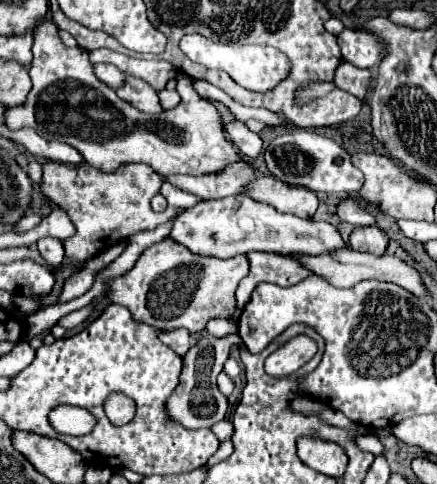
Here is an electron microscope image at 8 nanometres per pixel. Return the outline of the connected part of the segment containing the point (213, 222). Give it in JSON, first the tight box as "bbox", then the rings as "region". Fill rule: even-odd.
{"bbox":[170,196,348,258],"region":[[[246,196],[202,200],[196,206],[186,208],[176,218],[170,238],[188,246],[192,252],[212,254],[218,258],[230,258],[230,256],[248,254],[254,250],[276,252],[286,256],[294,256],[294,254],[320,256],[320,254],[328,254],[332,250],[340,250],[348,246],[348,242],[344,242],[338,230],[328,222],[282,214],[274,206],[256,202]]]}

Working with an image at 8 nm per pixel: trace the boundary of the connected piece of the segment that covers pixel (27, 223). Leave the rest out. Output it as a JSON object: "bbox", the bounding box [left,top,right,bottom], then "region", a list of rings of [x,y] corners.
{"bbox":[14,212,42,232],"region":[[[30,212],[28,216],[24,216],[24,218],[20,220],[20,224],[16,226],[14,232],[26,232],[26,230],[32,230],[32,228],[36,228],[40,222],[42,222],[42,214]]]}

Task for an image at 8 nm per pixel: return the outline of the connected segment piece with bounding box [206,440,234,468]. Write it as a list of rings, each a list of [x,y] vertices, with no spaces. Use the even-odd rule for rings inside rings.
[[[228,440],[228,442],[222,442],[220,444],[220,448],[218,448],[218,452],[208,460],[208,464],[206,464],[206,468],[210,468],[210,466],[214,466],[214,464],[218,464],[218,462],[222,462],[222,460],[226,460],[230,454],[232,454],[232,442]]]

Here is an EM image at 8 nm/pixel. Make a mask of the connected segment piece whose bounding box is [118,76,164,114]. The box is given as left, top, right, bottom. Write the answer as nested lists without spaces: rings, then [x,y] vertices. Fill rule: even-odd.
[[[126,76],[126,84],[118,90],[118,96],[122,100],[126,100],[128,104],[136,106],[140,112],[146,112],[146,114],[162,114],[164,108],[158,100],[158,94],[142,80],[138,78],[130,78]]]

